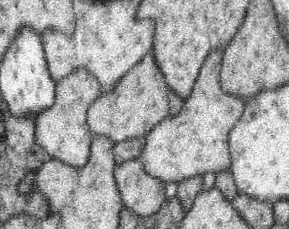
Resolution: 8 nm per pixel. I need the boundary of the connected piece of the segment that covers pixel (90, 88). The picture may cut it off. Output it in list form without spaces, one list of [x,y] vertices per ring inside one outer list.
[[[77,67],[73,73],[59,79],[56,84],[56,98],[51,107],[39,111],[35,116],[35,139],[53,159],[83,167],[90,156],[94,133],[87,121],[87,109],[100,95],[100,83],[85,67]]]

